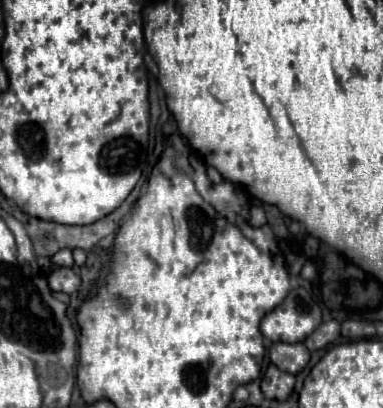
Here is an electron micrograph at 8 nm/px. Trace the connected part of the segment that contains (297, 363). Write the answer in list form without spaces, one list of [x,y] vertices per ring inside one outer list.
[[[273,343],[269,349],[271,361],[285,373],[299,373],[305,367],[305,345],[289,345],[289,343]]]

